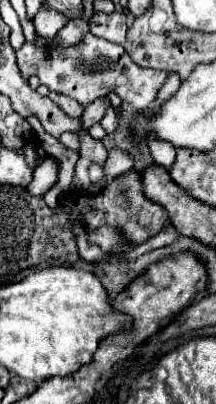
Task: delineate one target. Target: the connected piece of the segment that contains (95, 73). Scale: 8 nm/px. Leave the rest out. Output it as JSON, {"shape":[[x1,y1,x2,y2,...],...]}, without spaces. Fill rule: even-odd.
{"shape":[[35,34,33,42,25,42,23,48,17,50,17,66,23,78,37,76,49,90,67,94,83,106,97,100,99,96,107,96,109,92,119,92,121,88,125,88,125,102,129,102,137,110,145,110,153,104,157,90,167,76,161,70,139,68,135,62,131,62,131,56,123,46,105,42,103,38,95,38,93,34,87,34,81,42,71,46,59,46,57,38,43,38]]}

